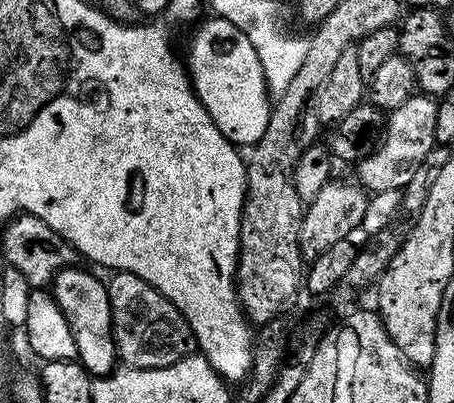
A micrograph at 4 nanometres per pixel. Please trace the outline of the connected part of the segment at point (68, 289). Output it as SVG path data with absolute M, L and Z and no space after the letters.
M82 266L61 268L54 273L52 295L72 330L72 338L76 338L78 363L86 367L91 377L109 376L115 371L119 358L118 347L114 344L112 310L106 284L98 281L92 273L85 272Z

